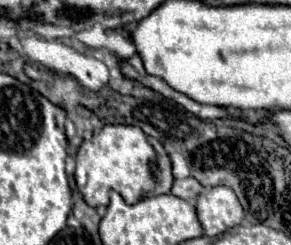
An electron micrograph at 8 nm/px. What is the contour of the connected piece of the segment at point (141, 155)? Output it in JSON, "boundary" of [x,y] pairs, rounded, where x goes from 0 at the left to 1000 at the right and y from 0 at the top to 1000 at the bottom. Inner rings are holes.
{"boundary":[[[364,506],[309,571],[282,580],[261,629],[254,727],[296,833],[316,849],[364,841],[364,800],[351,800],[351,767],[399,776],[433,833],[467,833],[509,800],[584,792],[598,743],[584,645],[564,620],[550,620],[543,645],[543,620],[522,604],[509,555],[474,514],[419,506]]]}

